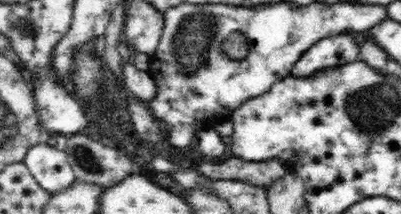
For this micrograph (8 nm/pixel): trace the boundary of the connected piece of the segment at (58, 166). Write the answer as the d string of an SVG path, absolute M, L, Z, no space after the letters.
M45 142L31 147L23 162L40 187L52 195L73 186L76 179L65 151Z

